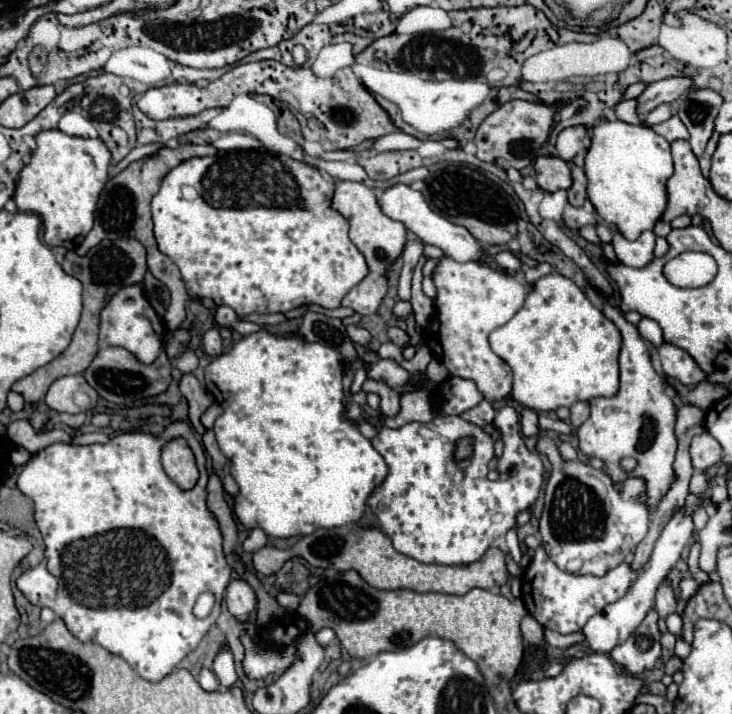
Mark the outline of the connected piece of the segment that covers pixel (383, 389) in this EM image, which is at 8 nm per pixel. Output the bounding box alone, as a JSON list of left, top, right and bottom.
[363,379,401,417]

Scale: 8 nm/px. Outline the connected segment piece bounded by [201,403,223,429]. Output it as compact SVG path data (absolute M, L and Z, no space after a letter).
M213 403L203 415L201 415L201 423L203 423L203 427L205 429L211 429L213 427L213 423L215 423L215 419L221 415L221 407L219 407L219 403Z

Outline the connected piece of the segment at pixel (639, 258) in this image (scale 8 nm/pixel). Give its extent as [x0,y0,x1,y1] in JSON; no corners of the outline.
[613,229,655,267]

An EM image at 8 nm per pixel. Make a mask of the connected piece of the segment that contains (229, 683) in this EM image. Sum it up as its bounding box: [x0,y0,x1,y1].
[213,647,237,687]

